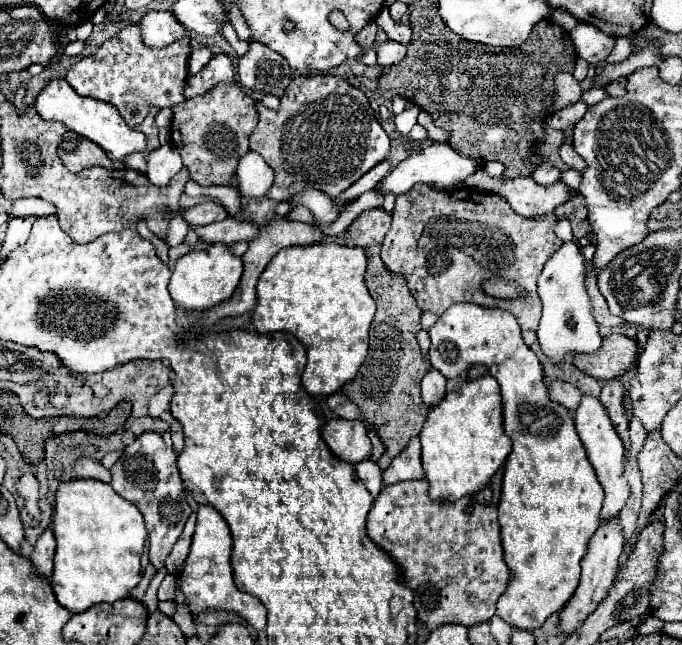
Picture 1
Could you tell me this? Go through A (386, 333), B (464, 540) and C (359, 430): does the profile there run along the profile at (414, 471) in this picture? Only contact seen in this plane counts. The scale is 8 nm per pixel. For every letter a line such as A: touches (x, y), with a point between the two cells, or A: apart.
A: touches (398, 453)
B: touches (403, 480)
C: apart

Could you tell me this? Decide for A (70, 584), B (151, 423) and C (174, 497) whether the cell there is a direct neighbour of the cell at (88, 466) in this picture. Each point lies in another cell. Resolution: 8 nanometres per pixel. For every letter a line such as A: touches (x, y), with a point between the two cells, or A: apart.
A: touches (93, 479)
B: apart
C: touches (110, 476)

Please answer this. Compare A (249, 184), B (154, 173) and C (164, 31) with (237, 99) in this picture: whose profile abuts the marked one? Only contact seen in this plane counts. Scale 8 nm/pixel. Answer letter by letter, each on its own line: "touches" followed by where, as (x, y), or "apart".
A: touches (239, 160)
B: touches (178, 153)
C: apart

